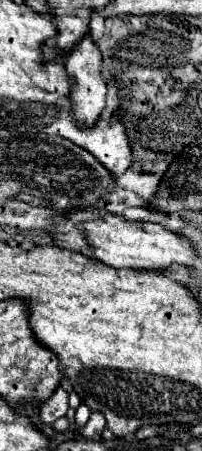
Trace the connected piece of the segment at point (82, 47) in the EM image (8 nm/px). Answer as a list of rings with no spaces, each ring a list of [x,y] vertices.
[[[89,35],[65,57],[67,75],[73,79],[73,91],[69,95],[73,103],[73,121],[79,127],[95,125],[105,107],[107,87],[99,71],[101,61],[101,53]]]

